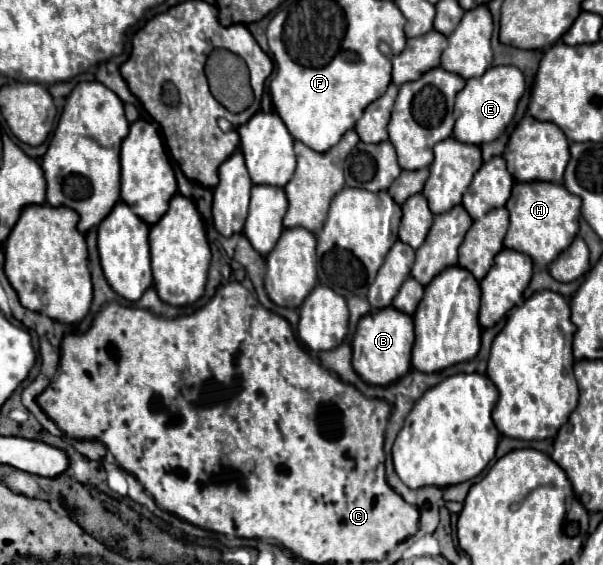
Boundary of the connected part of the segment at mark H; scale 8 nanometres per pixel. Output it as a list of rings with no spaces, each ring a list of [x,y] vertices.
[[[530,181],[530,183],[514,183],[512,197],[506,203],[506,209],[510,211],[510,227],[504,237],[504,247],[526,253],[534,259],[536,265],[548,267],[552,259],[578,233],[578,219],[580,219],[580,197],[566,191],[564,185],[548,183],[548,181]]]

